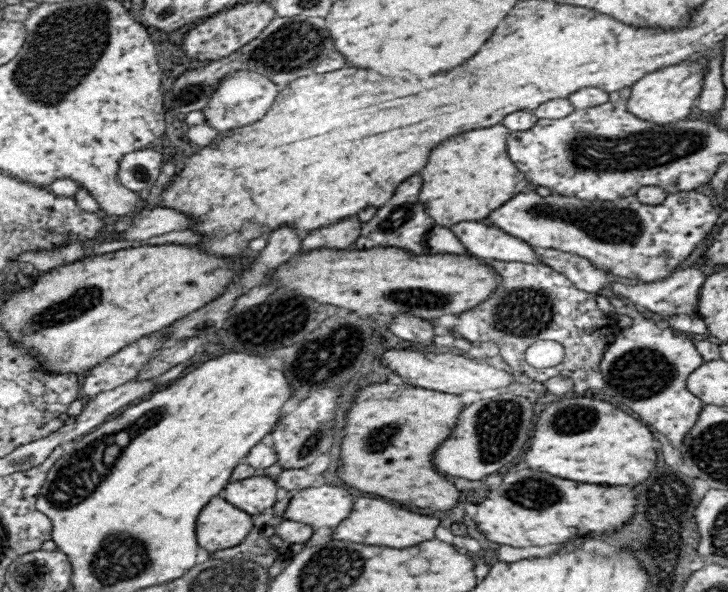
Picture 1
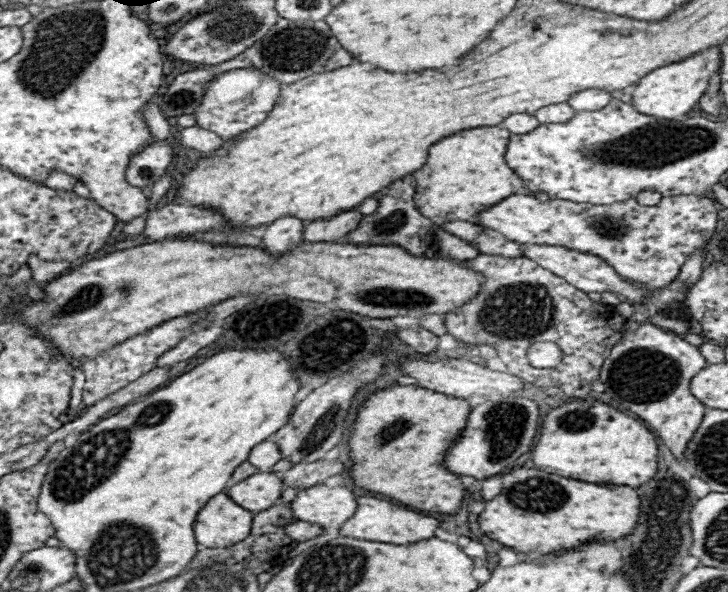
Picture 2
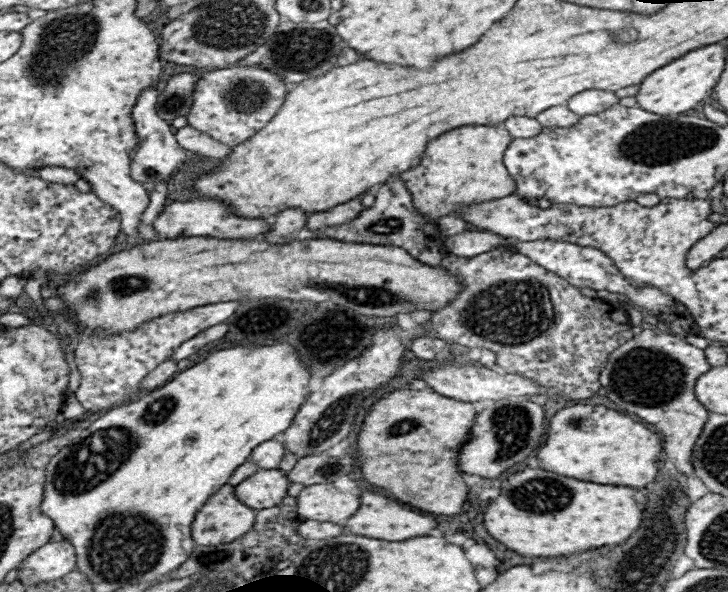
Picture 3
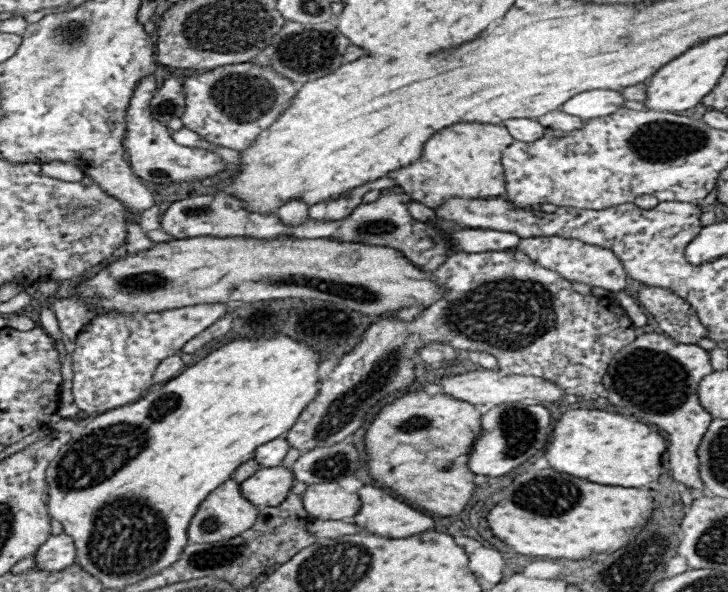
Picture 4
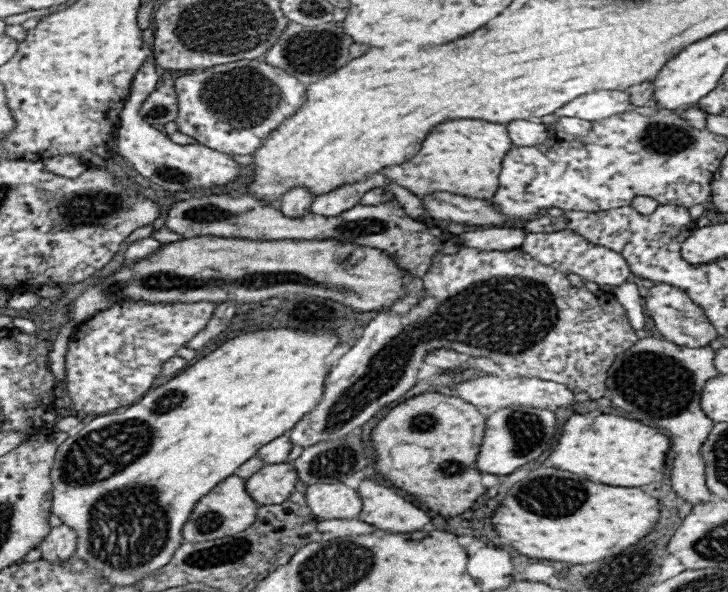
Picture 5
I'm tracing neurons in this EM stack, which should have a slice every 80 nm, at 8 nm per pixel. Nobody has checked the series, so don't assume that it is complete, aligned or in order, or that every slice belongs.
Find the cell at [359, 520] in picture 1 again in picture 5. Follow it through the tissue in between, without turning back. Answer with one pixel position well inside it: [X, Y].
[382, 507]

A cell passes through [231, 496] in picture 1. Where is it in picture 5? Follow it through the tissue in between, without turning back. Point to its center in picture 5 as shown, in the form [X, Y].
[271, 485]

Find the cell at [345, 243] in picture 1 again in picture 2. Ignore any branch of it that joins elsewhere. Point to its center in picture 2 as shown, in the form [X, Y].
[334, 230]

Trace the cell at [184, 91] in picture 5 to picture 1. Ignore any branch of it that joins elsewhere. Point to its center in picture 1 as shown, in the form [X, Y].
[243, 98]

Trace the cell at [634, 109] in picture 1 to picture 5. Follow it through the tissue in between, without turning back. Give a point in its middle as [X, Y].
[695, 70]

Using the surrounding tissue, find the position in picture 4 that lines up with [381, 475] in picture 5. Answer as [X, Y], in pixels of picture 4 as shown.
[381, 475]

